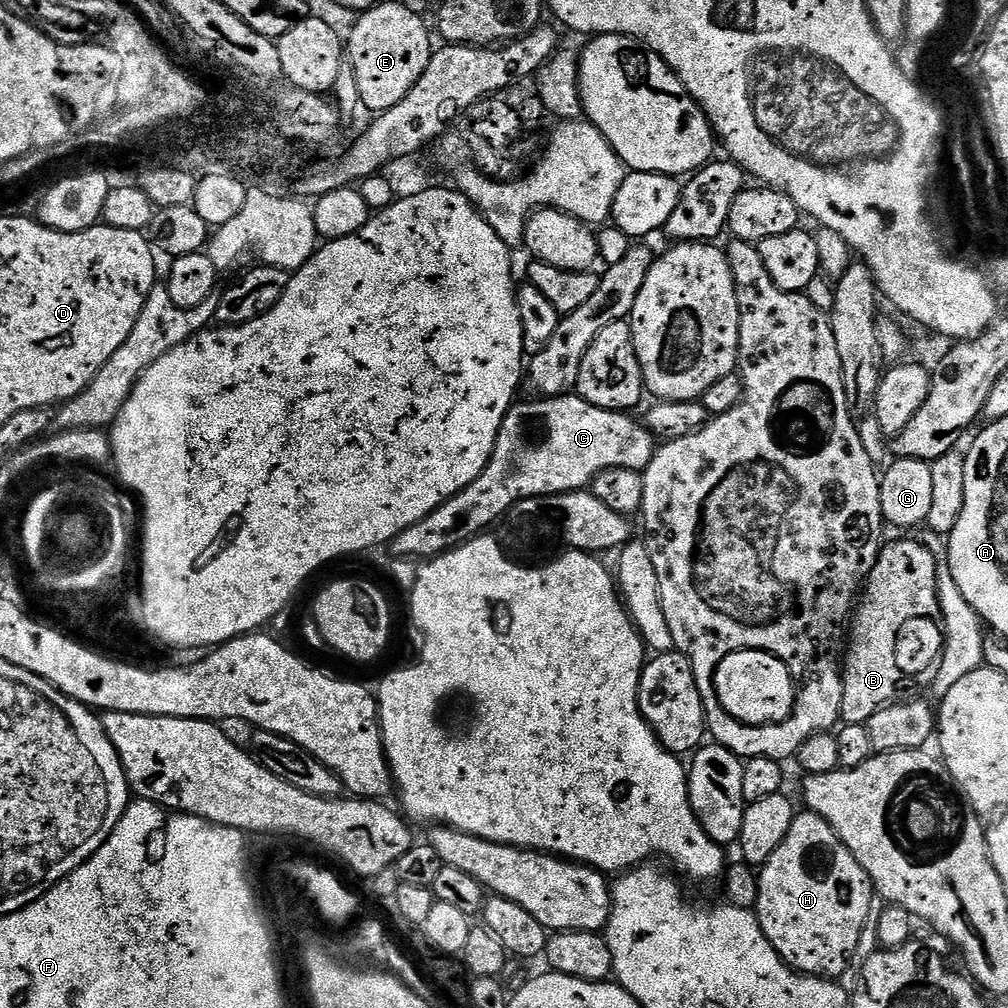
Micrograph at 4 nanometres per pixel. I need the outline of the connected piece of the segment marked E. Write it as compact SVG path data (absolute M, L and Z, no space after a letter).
M385 2L357 20L360 21L353 26L352 33L346 36L346 60L354 70L354 78L358 78L361 105L372 114L379 114L398 106L410 94L430 62L434 45L423 18L404 4Z

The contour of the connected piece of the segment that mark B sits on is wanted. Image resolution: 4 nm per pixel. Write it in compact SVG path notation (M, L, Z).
M916 538L885 543L863 585L862 599L850 624L850 639L842 660L841 721L862 724L879 708L888 707L903 688L936 668L943 646L934 555Z

